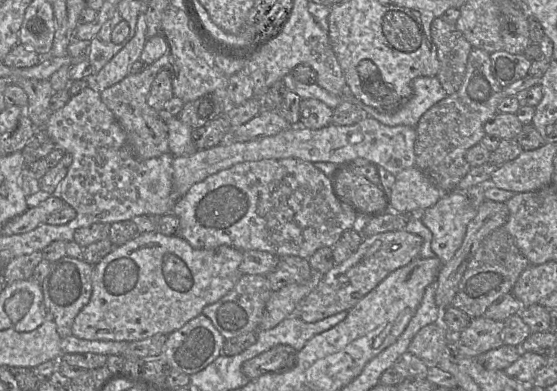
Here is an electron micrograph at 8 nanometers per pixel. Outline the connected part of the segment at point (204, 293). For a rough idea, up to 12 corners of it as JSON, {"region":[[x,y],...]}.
{"region":[[138,233],[93,266],[85,340],[168,336],[235,286],[243,254]]}

